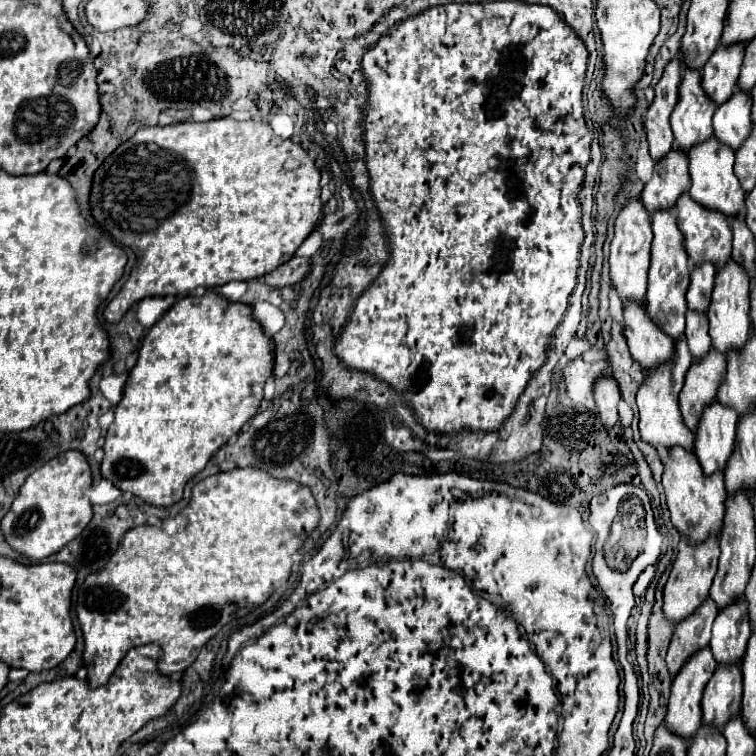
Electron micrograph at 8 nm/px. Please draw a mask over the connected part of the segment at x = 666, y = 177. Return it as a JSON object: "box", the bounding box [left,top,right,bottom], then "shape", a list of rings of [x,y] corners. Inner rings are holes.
{"box":[641,147,691,213],"shape":[[[671,147],[669,151],[671,153],[655,163],[653,177],[641,193],[641,201],[649,213],[673,207],[679,195],[691,185],[687,153],[677,147]]]}

